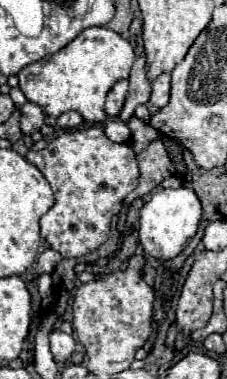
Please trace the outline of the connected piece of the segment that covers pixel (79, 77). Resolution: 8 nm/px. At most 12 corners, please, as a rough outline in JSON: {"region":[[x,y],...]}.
{"region":[[88,27],[26,65],[26,99],[46,115],[106,119],[104,99],[128,79],[134,49]]}

